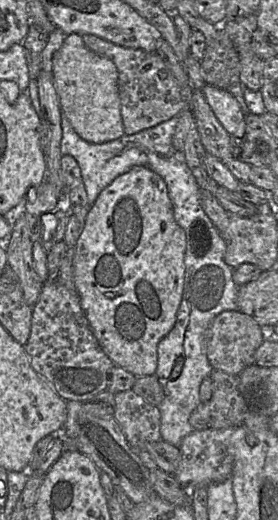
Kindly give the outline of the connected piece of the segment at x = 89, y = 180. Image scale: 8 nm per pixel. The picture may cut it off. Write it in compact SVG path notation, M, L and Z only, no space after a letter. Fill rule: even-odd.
M62 112L60 146L63 155L71 155L78 162L90 206L114 179L133 167L145 166L160 175L167 185L174 218L186 233L185 282L182 301L174 327L159 342L157 348L156 375L164 388L164 400L158 407L161 413L160 432L162 440L174 446L179 446L183 438L195 430L189 418L201 403L199 395L201 382L214 370L205 351L206 331L221 312L238 310L236 302L238 286L232 278L233 269L224 261L227 242L202 207L201 188L186 163L184 151L178 151L173 146L172 139L177 124L178 116L138 133L125 134L119 139L97 144L82 139ZM180 356L185 359L184 366L181 375L172 380L170 375Z

